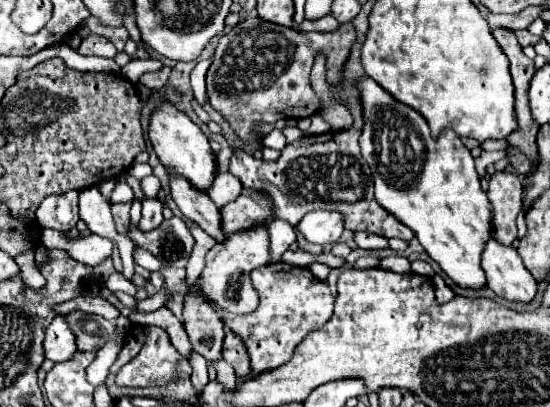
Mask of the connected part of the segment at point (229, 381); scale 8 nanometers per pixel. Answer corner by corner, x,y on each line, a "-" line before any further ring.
216,360
210,361
209,364
216,369
217,379
225,388
233,389
235,387
237,377
233,367
229,363
224,360

